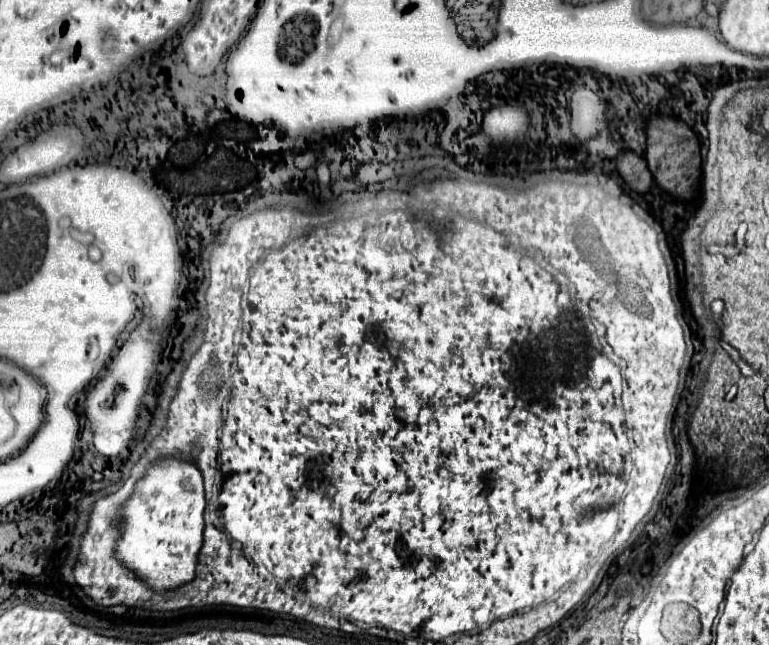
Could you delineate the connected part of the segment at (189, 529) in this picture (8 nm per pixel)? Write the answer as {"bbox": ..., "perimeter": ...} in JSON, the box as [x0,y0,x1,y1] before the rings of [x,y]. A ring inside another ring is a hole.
{"bbox":[116,457,204,591],"perimeter":[[[176,457],[158,461],[142,481],[138,481],[134,495],[128,499],[126,507],[122,509],[126,529],[122,531],[122,539],[118,541],[116,555],[118,559],[130,567],[140,579],[144,579],[152,589],[166,591],[174,589],[178,585],[188,583],[194,577],[196,567],[196,555],[202,547],[202,531],[204,531],[204,485],[202,485],[202,473],[196,469],[194,463],[180,461]]]}

